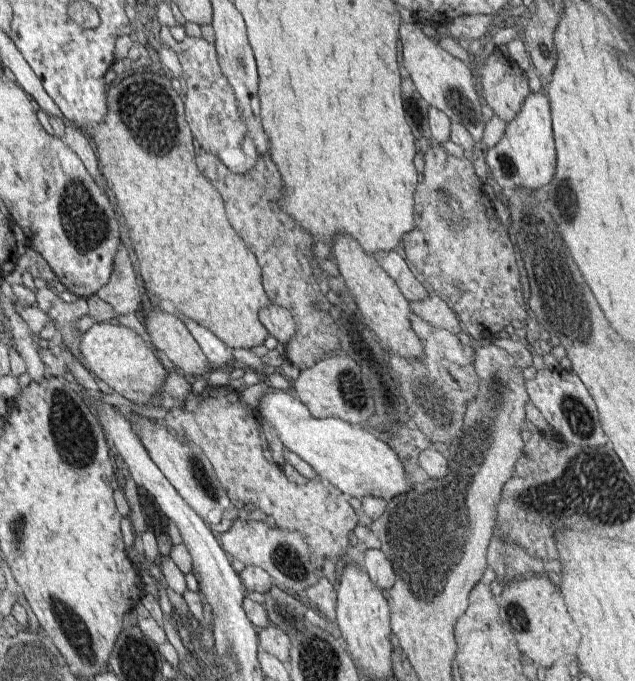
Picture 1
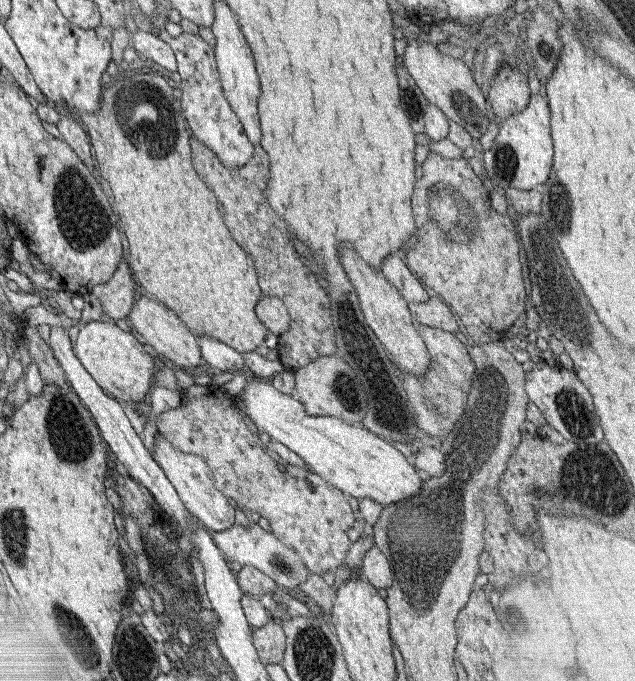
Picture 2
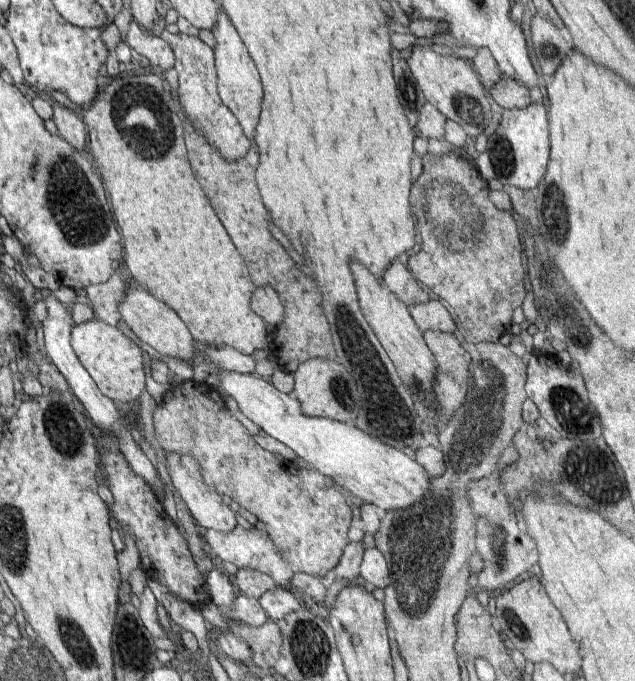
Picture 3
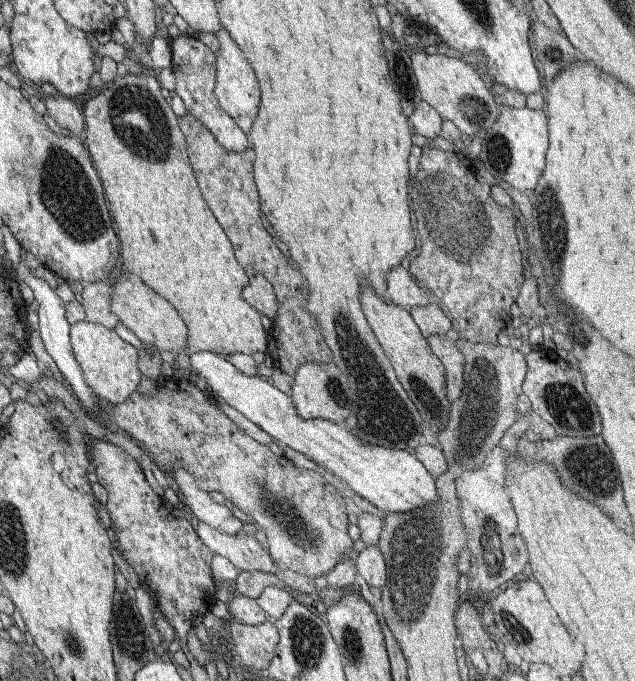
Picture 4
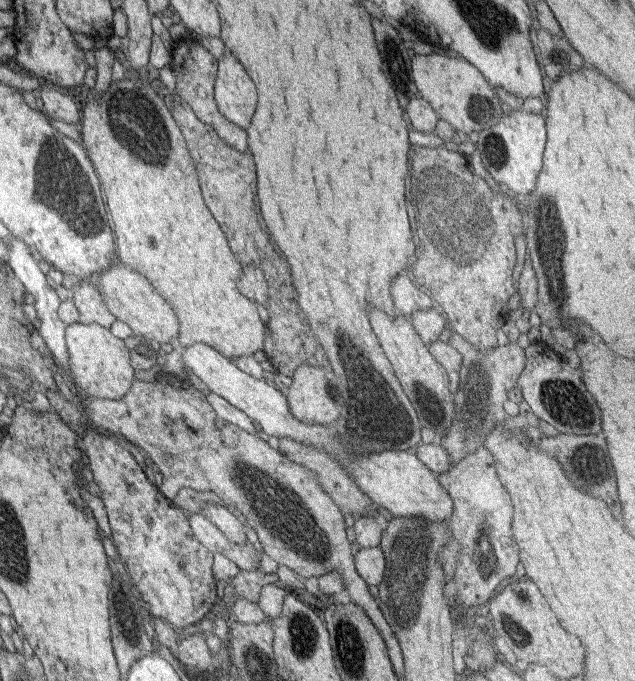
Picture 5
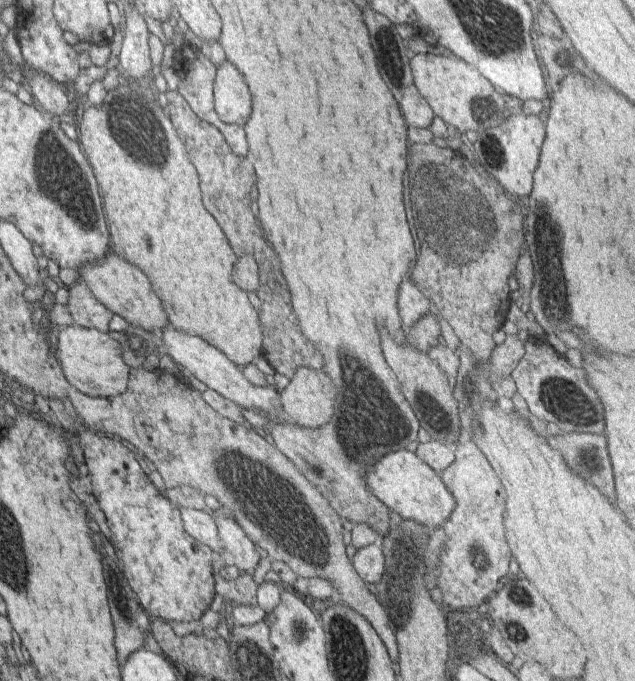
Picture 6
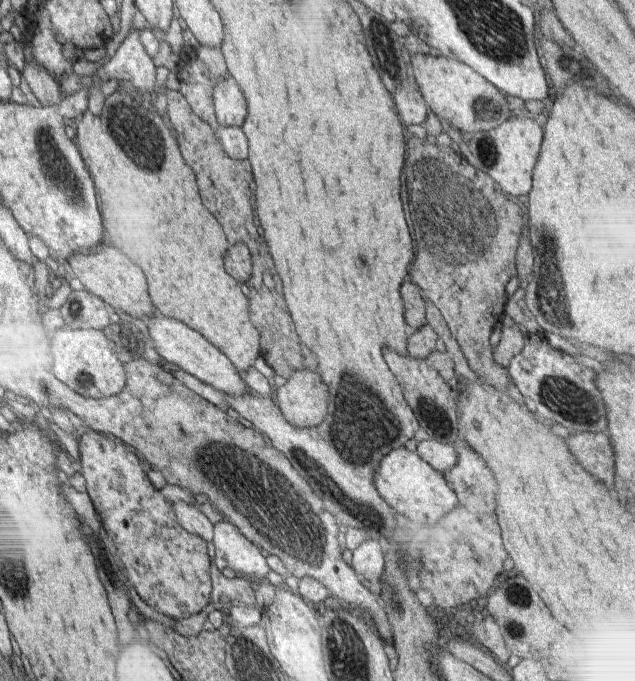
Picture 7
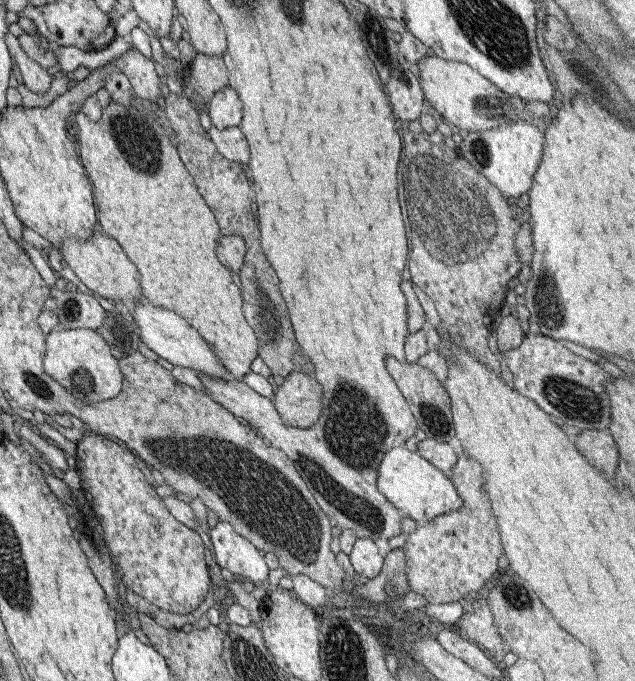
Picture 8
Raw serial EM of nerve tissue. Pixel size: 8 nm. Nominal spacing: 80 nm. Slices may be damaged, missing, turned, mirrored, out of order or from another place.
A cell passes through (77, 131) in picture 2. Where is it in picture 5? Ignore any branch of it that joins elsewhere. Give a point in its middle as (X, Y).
(59, 106)

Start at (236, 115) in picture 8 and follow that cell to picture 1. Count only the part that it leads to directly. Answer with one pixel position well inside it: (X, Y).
(234, 50)

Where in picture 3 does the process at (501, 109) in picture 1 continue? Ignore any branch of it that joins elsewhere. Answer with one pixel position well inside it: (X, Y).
(510, 94)

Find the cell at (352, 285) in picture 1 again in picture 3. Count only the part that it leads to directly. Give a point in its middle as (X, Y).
(405, 344)

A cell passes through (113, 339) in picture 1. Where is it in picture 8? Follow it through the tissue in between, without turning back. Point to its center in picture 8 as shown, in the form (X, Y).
(81, 360)

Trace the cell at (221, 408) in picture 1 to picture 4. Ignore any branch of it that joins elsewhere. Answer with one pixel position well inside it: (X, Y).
(306, 521)

